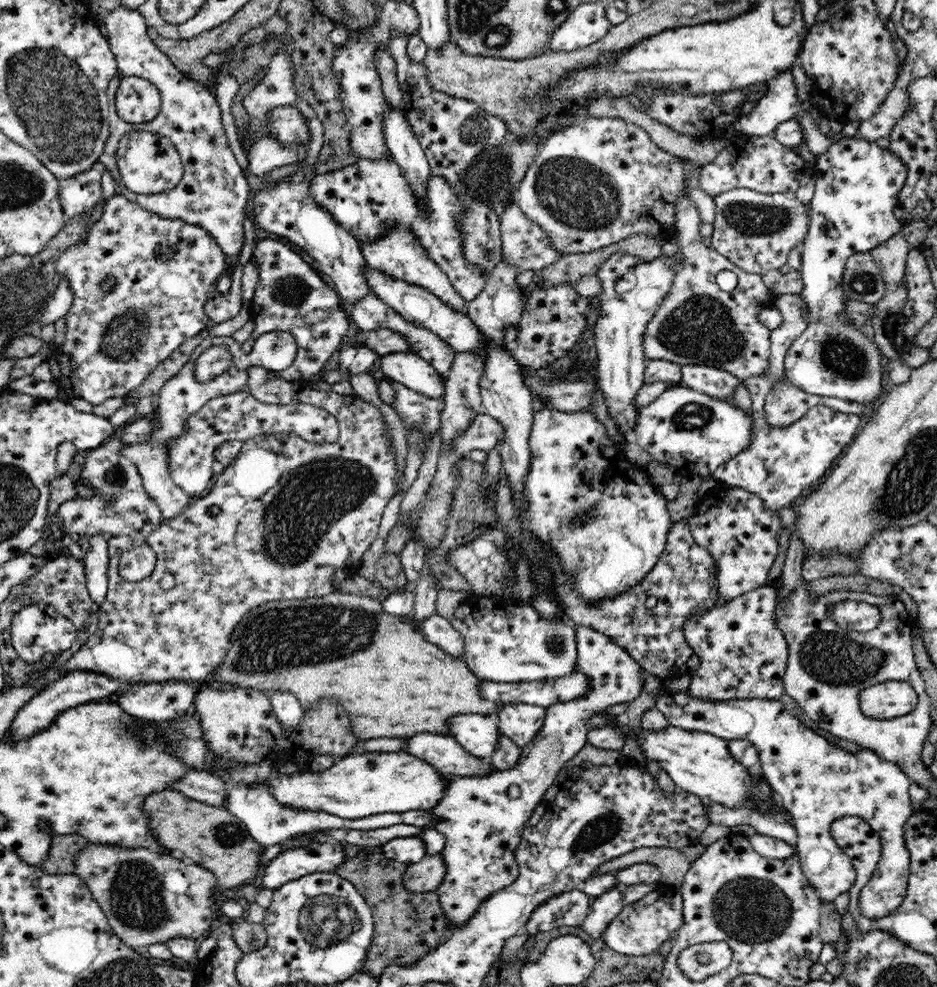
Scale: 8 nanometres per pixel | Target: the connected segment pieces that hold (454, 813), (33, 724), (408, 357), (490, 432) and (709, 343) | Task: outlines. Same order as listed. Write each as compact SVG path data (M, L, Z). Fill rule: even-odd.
M574 625L577 642L577 670L586 674L590 687L580 698L568 702L559 702L545 708L545 719L539 733L535 734L530 745L521 748L518 762L507 771L496 771L487 777L459 777L451 781L446 788L444 798L431 810L433 818L437 819L435 829L444 835L444 850L442 858L446 866L444 881L434 892L439 898L440 907L452 930L460 928L468 922L479 910L479 907L492 894L511 886L519 878L520 868L516 863L516 849L520 844L523 830L534 809L542 802L546 790L553 786L562 766L572 760L587 743L586 735L589 728L589 718L598 711L606 710L613 704L629 703L640 696L645 683L646 672L628 654L628 651L618 646L607 634L602 634L588 626ZM510 786L518 786L518 798L508 794Z
M74 670L74 672L54 681L46 690L33 696L18 710L18 714L16 714L10 726L8 739L15 743L23 738L31 737L41 730L47 729L60 713L80 705L111 700L121 688L122 684L120 682L104 674L95 674L90 670L88 672L86 670Z
M414 352L381 355L380 366L384 378L389 381L400 382L428 398L444 396L443 375Z
M484 412L472 420L462 437L458 437L453 444L454 453L460 458L467 456L472 450L490 451L497 448L504 438L504 427L496 419Z
M687 192L680 194L675 204L680 268L668 294L648 322L644 332L644 356L647 360L675 362L681 367L697 364L719 368L742 382L766 374L772 330L760 322L759 314L763 308L774 306L774 294L764 285L761 275L734 266L702 243L700 213L688 195ZM721 270L732 270L738 278L737 286L731 292L721 290L716 283L716 275Z

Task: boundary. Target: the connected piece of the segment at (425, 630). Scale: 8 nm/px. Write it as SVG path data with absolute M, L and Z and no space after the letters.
M437 612L420 623L420 631L434 646L439 646L446 654L454 658L465 654L464 637L451 625L448 618L440 616Z

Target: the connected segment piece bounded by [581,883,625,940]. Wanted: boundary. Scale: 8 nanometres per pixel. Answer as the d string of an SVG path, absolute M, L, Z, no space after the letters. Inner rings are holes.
M613 883L606 894L596 897L590 914L581 924L581 928L590 938L602 940L602 933L606 930L606 926L625 908L622 890L623 886Z

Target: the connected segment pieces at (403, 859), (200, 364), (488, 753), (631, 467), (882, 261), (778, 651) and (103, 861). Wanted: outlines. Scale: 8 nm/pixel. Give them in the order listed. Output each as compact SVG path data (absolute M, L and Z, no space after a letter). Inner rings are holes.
M418 835L396 837L382 844L383 856L406 866L414 865L426 854L424 839Z
M214 345L207 348L195 362L195 378L199 382L206 382L224 374L232 366L232 353L226 345Z
M460 714L450 718L448 730L464 750L480 758L490 759L499 739L498 719L494 715Z
M540 409L534 414L528 440L532 465L522 490L524 506L518 508L518 514L515 514L514 528L528 530L557 554L563 572L573 576L575 591L585 603L592 604L628 592L634 584L644 580L664 552L673 524L666 507L666 497L654 487L644 466L626 459L623 447L610 440L604 424L598 422L590 410L564 412ZM580 514L592 517L577 522L576 516Z
M898 233L870 251L886 285L894 288L903 280L907 254L911 249L906 237Z
M767 584L762 588L738 595L734 600L712 608L710 611L694 614L683 624L683 635L691 646L693 654L700 660L700 668L691 677L686 693L700 699L714 701L761 698L779 699L785 693L783 677L787 668L789 648L782 631L776 626L775 612L778 600L775 585Z
M88 842L82 850L74 854L71 871L89 887L114 933L134 950L152 944L168 943L172 938L197 940L211 934L212 920L218 913L213 900L215 887L218 886L216 876L210 870L179 855L164 855L144 847L127 849L118 845Z

